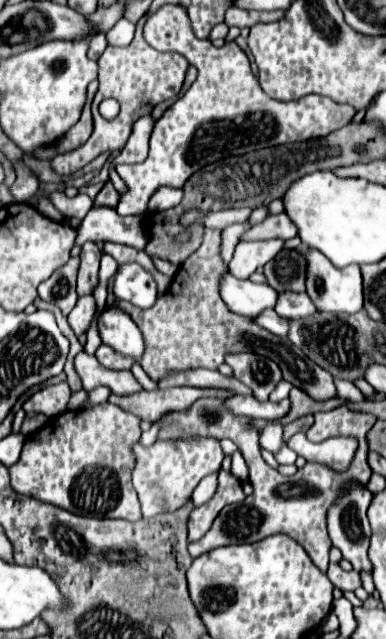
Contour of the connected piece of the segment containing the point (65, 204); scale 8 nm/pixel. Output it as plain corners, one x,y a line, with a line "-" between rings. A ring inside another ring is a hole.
38,192
36,194
38,198
40,196
46,196
52,200
52,204
70,220
70,218
84,218
88,214
88,208
92,208
92,200
86,196
86,194
78,194
74,198
68,198
64,192
52,192
52,194
42,194

